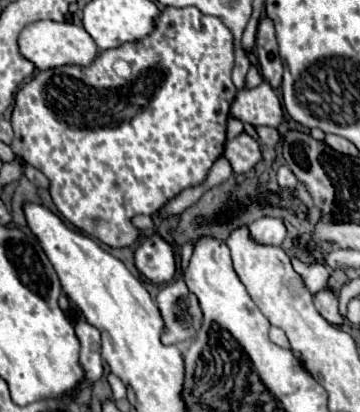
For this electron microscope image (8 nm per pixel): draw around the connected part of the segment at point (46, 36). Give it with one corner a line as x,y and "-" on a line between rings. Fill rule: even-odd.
37,21
19,35
19,49
25,59
29,59
39,71
45,69
55,69
63,65
79,65
79,67
89,67
97,57
99,57
99,47
93,43
91,35
75,23
55,23
55,21

